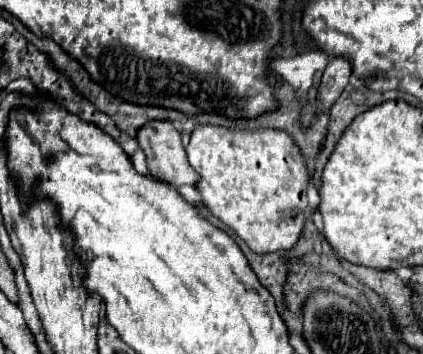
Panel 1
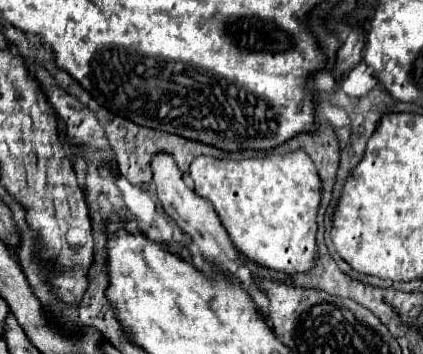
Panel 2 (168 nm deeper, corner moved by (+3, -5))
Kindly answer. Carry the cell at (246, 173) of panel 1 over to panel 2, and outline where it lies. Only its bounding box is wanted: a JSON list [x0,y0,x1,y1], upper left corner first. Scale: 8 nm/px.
[189,150,323,274]

